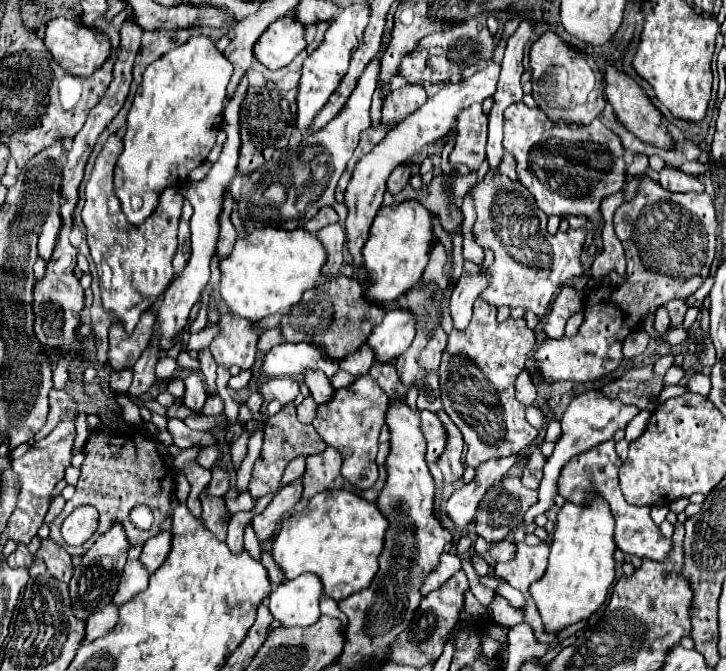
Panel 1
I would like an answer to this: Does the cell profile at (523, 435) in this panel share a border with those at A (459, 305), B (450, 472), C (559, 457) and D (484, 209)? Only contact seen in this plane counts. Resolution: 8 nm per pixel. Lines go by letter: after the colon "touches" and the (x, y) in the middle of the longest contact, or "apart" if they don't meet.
A: touches (471, 317)
B: touches (455, 424)
C: apart
D: touches (488, 302)

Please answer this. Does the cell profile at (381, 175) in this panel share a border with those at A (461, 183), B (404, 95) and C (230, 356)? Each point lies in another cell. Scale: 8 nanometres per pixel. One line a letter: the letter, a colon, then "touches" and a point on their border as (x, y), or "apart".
A: apart
B: touches (409, 115)
C: apart

